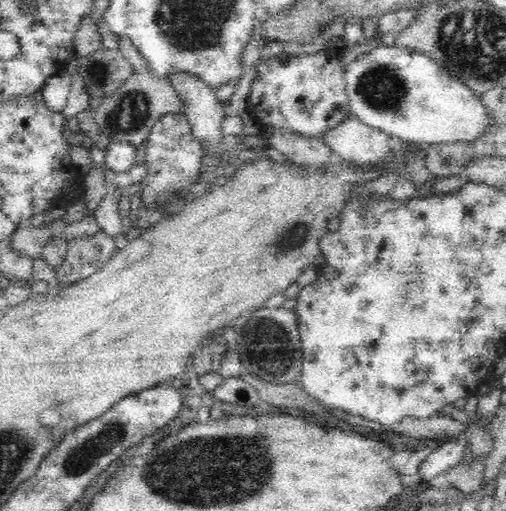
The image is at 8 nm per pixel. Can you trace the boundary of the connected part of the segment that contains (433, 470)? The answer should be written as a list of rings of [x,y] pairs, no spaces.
[[[456,439],[442,442],[440,446],[432,450],[422,461],[418,476],[423,483],[442,477],[448,470],[455,468],[464,455],[468,445],[461,445]]]

